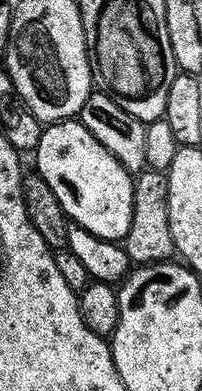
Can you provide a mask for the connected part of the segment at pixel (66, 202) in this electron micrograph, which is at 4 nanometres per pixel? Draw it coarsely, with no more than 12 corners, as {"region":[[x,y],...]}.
{"region":[[76,118],[39,137],[66,215],[124,240],[134,176]]}

